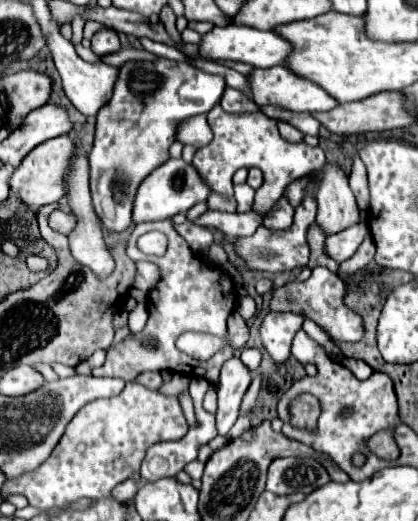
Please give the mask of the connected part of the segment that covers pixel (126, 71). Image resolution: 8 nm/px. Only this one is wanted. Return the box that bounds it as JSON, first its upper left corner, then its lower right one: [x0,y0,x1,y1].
[89,58,225,234]

